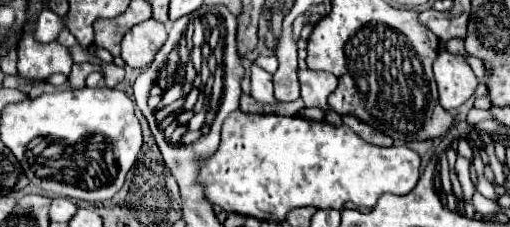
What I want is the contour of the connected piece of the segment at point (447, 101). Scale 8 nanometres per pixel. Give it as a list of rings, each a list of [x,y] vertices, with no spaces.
[[[446,49],[438,51],[438,57],[434,61],[434,77],[438,85],[440,105],[444,109],[456,109],[466,103],[478,85],[478,79],[468,63],[462,57],[448,53]]]

